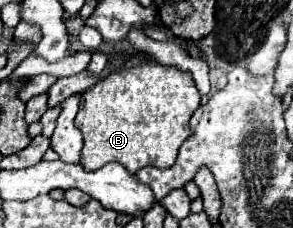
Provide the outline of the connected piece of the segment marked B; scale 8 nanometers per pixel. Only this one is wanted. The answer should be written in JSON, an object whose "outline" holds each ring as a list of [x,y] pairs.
{"outline":[[[149,63],[109,73],[81,95],[81,109],[75,117],[75,125],[83,133],[83,167],[95,171],[117,161],[129,173],[135,173],[147,165],[173,165],[179,145],[191,133],[189,117],[199,107],[199,101],[201,97],[191,73],[175,67]]]}

